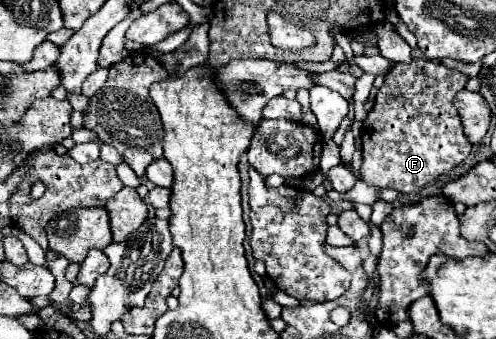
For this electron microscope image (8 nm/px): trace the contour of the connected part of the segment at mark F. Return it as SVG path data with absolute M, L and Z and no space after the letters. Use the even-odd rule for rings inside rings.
M414 59L408 65L394 65L386 75L382 87L378 89L376 101L362 127L362 147L364 147L364 163L362 163L362 179L376 187L392 187L398 193L418 193L426 183L438 179L440 175L452 171L460 165L472 149L468 141L460 115L454 107L454 95L464 89L468 77L444 67L440 61L430 59Z

